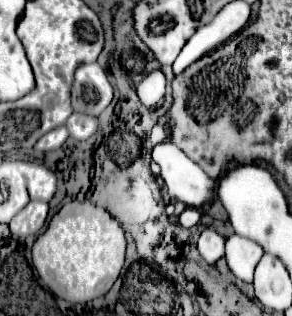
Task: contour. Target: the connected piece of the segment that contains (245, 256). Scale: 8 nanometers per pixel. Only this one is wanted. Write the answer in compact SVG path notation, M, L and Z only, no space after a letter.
M229 236L225 244L225 260L229 270L243 282L253 282L253 270L263 256L263 248L249 238Z

